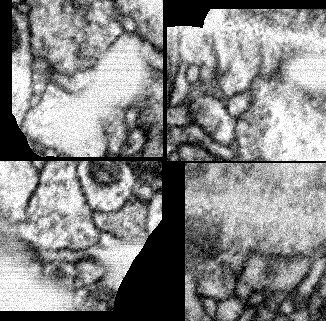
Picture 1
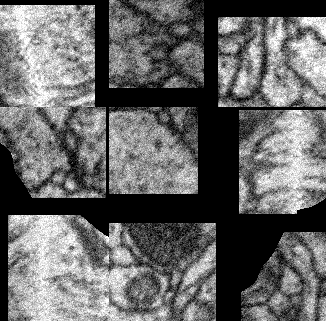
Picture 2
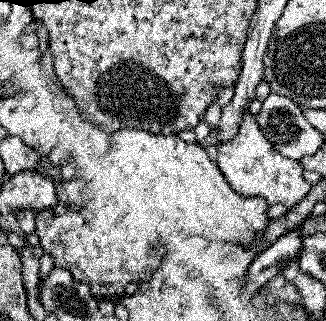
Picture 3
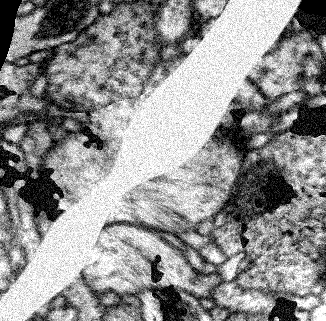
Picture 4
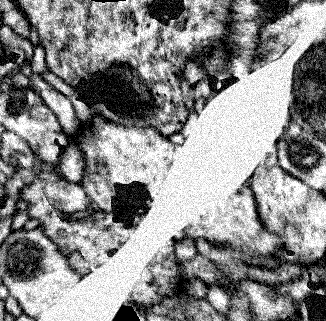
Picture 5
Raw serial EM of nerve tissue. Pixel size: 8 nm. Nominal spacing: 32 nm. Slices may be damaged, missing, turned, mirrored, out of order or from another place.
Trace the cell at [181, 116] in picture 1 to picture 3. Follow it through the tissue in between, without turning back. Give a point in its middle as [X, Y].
[24, 219]

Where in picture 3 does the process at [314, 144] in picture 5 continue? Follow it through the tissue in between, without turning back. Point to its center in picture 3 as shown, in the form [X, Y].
[282, 122]

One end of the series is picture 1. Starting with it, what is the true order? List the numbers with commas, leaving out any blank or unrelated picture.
1, 5, 4, 2, 3

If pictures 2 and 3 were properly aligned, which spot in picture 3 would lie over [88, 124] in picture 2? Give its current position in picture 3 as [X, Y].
[139, 260]

